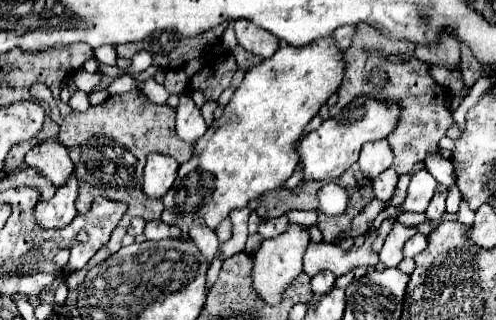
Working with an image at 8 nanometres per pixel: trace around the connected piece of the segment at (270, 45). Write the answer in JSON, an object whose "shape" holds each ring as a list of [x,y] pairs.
{"shape":[[[238,19],[234,23],[234,29],[236,29],[238,45],[244,47],[248,53],[254,53],[262,59],[272,57],[272,53],[280,47],[280,39],[276,39],[272,33],[256,27],[248,19]]]}

